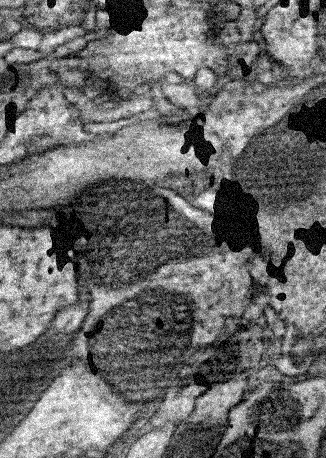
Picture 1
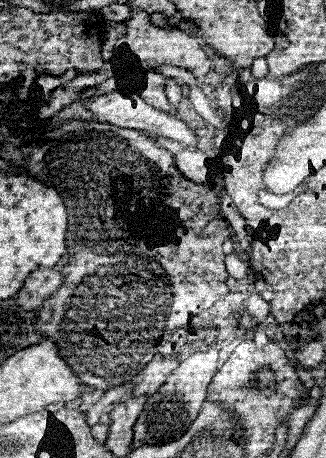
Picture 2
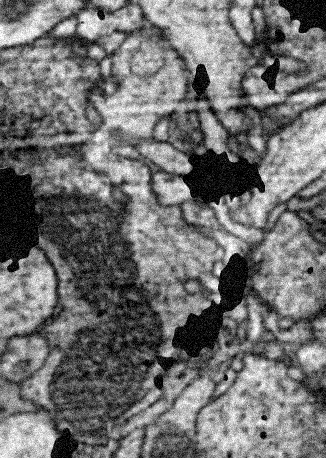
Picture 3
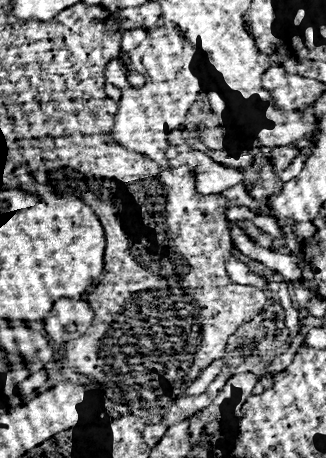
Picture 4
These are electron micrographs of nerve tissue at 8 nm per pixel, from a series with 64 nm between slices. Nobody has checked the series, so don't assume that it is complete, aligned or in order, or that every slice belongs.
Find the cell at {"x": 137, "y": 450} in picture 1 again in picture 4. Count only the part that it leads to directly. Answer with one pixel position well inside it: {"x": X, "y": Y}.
{"x": 167, "y": 457}

